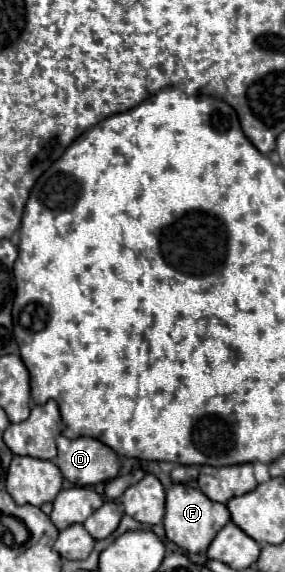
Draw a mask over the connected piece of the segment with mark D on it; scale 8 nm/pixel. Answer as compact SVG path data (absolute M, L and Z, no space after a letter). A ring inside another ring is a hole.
M60 435L56 439L58 455L54 465L72 485L96 485L110 481L118 475L118 455L102 441L92 437L68 439Z

